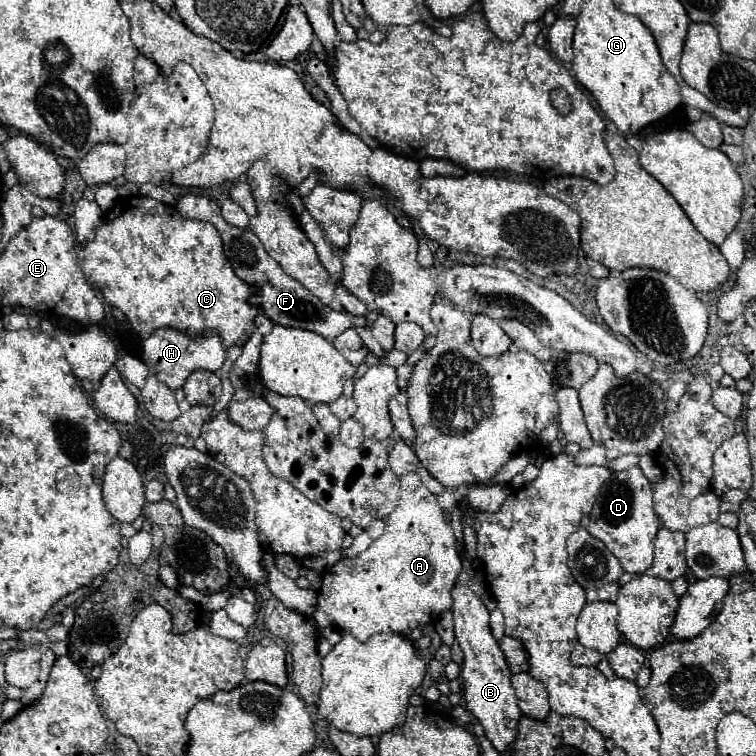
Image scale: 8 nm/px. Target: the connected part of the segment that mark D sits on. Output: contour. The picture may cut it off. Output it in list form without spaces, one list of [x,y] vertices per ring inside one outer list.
[[[632,466],[626,472],[610,474],[604,480],[604,484],[596,496],[596,504],[594,504],[592,512],[588,514],[588,518],[590,518],[588,534],[602,540],[606,544],[606,548],[618,560],[622,560],[620,566],[624,568],[624,572],[644,574],[652,566],[652,562],[654,562],[652,550],[654,550],[656,534],[660,532],[660,520],[656,518],[656,514],[652,510],[650,480],[640,472],[638,466]]]

